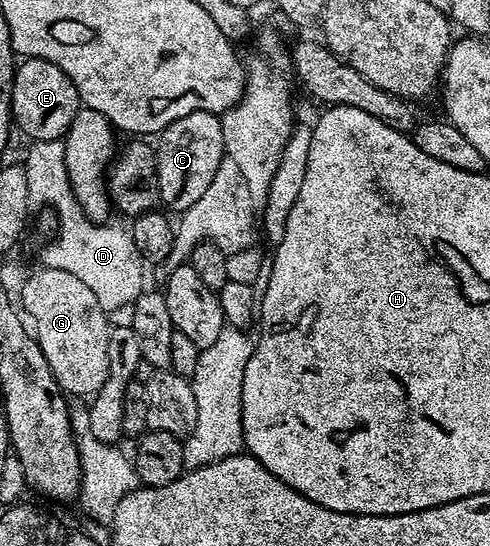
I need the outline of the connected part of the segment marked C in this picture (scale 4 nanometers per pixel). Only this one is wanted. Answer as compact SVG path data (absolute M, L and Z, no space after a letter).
M193 111L193 115L181 115L181 119L169 123L169 127L158 134L157 141L159 145L156 144L154 150L159 199L164 210L180 215L208 190L209 183L225 156L220 114Z

